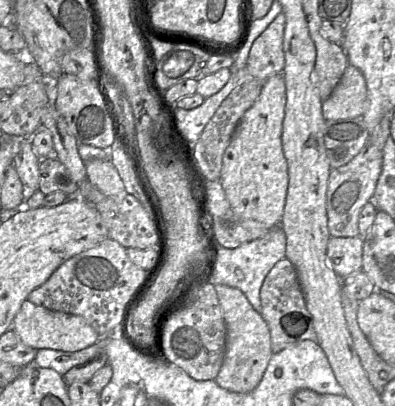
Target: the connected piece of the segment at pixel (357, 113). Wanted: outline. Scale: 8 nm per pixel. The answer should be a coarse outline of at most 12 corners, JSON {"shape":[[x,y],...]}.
{"shape":[[348,64],[322,103],[324,119],[362,117],[367,87]]}

